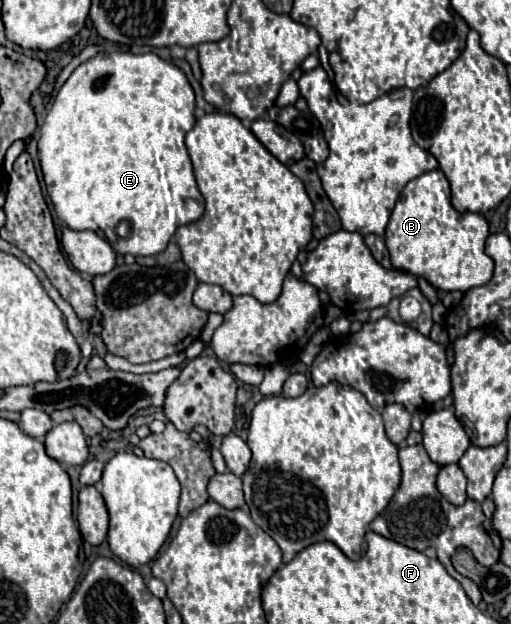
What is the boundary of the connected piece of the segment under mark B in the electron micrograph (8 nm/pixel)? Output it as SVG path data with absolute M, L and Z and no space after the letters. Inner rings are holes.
M433 169L411 179L401 191L385 229L385 243L395 269L423 277L437 291L449 293L485 285L493 277L493 259L485 253L487 235L485 217L455 211L449 181L441 169Z

